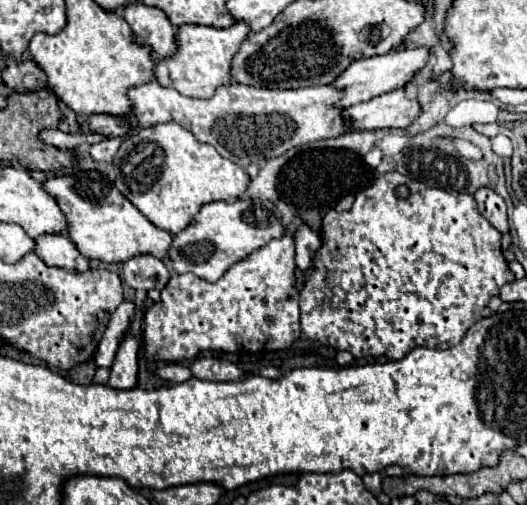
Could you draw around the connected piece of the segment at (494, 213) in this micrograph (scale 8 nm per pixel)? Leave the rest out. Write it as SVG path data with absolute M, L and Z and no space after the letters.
M479 188L475 192L475 200L477 200L477 208L479 212L491 222L493 228L497 228L499 232L507 232L507 206L505 200L491 188Z

